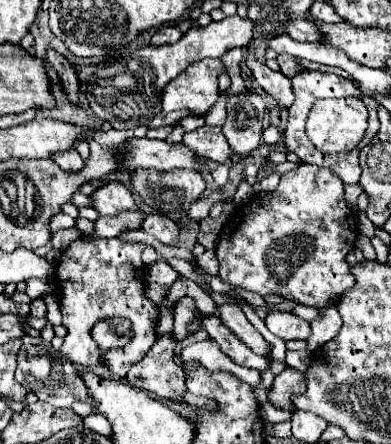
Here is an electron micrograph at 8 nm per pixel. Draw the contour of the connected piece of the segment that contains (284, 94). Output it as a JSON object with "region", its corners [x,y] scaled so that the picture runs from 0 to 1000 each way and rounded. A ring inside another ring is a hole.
{"region":[[[637,117],[632,131],[627,131],[627,144],[632,153],[642,158],[642,167],[652,171],[657,189],[708,225],[714,243],[729,243],[739,248],[744,234],[749,234],[749,207],[744,207],[744,185],[739,176],[724,167],[724,162],[703,162],[693,153],[683,153],[678,144],[657,140],[657,131]]]}

